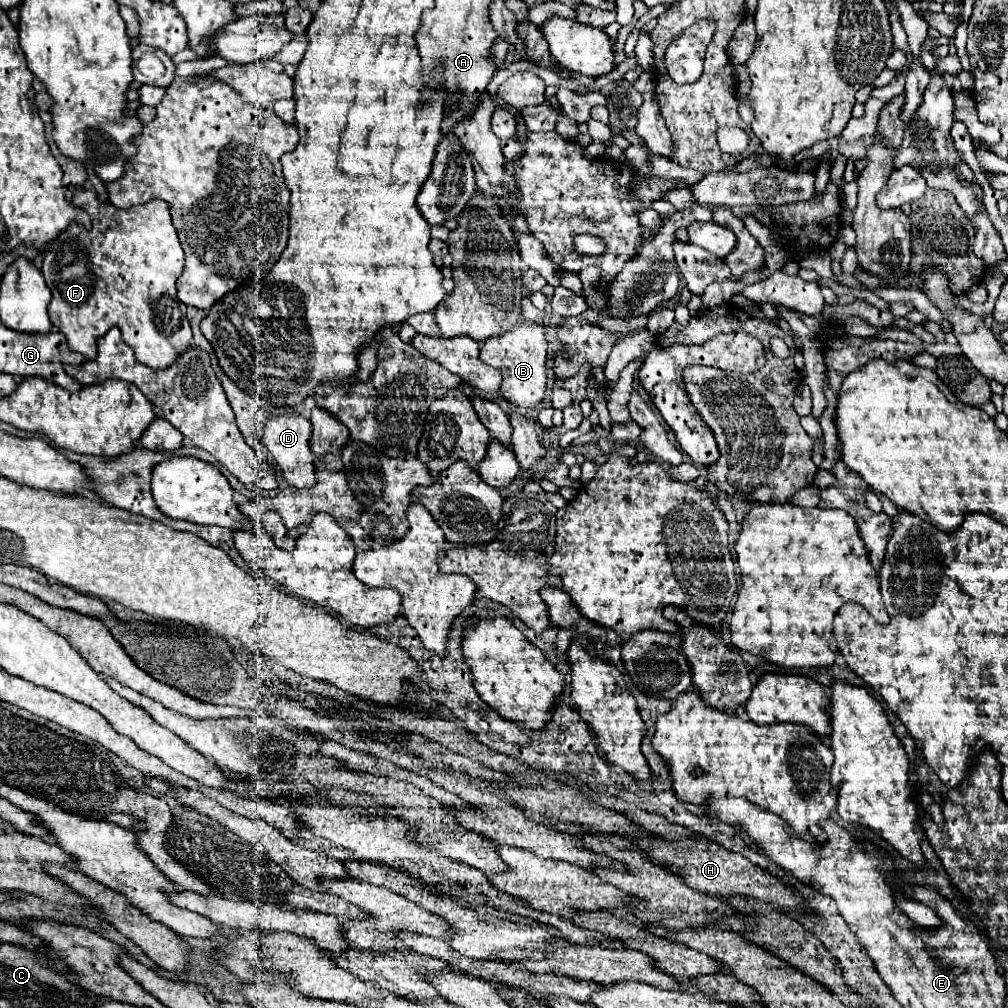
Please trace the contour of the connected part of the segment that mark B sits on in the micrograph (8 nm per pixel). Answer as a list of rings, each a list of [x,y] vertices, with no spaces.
[[[525,320],[517,322],[511,332],[501,336],[489,338],[481,346],[481,360],[489,366],[495,366],[503,374],[499,396],[515,406],[523,406],[527,410],[535,408],[539,402],[545,400],[547,388],[547,340],[545,340],[545,326],[529,324]]]

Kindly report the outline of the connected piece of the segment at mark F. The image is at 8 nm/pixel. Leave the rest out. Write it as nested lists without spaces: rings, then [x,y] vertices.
[[[77,190],[75,206],[83,208],[93,222],[91,230],[83,230],[71,224],[57,240],[53,240],[43,254],[43,276],[53,292],[49,304],[49,318],[53,328],[57,328],[73,352],[85,356],[85,360],[97,358],[97,340],[107,334],[109,328],[117,326],[123,334],[123,342],[135,352],[135,358],[153,368],[169,368],[179,354],[191,346],[191,326],[185,318],[185,304],[179,302],[175,292],[175,282],[183,274],[185,256],[179,244],[177,232],[171,224],[169,206],[163,200],[151,200],[127,210],[119,210],[111,204],[101,204],[93,190]]]

